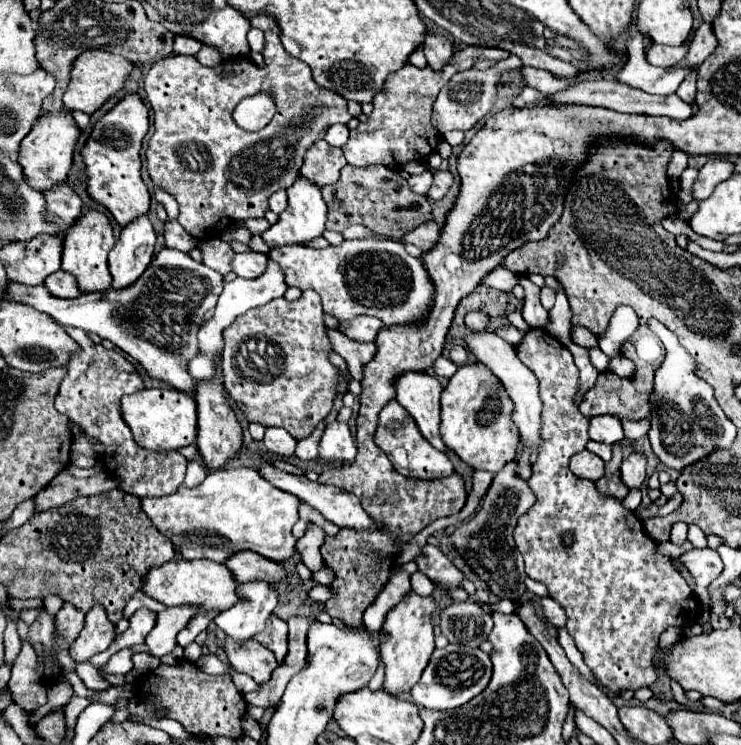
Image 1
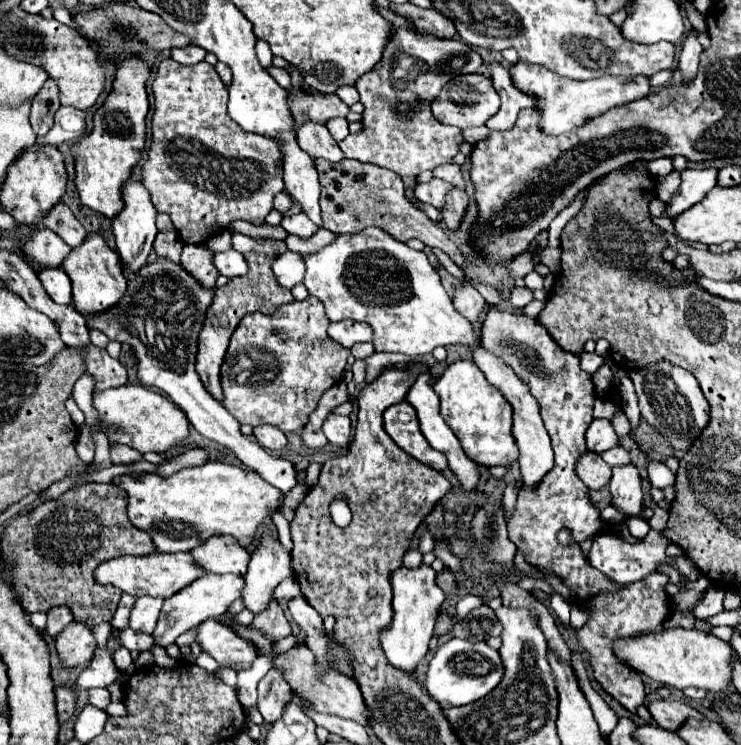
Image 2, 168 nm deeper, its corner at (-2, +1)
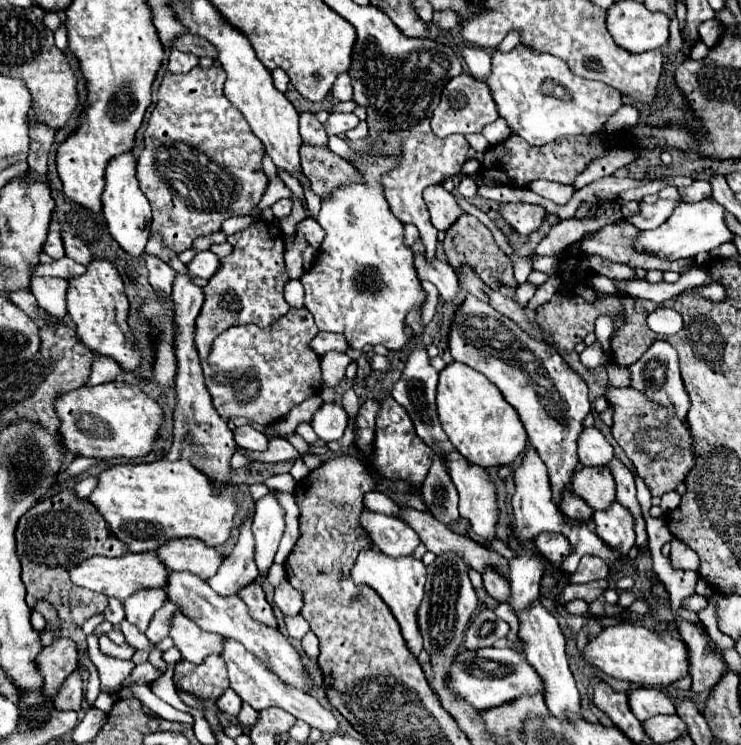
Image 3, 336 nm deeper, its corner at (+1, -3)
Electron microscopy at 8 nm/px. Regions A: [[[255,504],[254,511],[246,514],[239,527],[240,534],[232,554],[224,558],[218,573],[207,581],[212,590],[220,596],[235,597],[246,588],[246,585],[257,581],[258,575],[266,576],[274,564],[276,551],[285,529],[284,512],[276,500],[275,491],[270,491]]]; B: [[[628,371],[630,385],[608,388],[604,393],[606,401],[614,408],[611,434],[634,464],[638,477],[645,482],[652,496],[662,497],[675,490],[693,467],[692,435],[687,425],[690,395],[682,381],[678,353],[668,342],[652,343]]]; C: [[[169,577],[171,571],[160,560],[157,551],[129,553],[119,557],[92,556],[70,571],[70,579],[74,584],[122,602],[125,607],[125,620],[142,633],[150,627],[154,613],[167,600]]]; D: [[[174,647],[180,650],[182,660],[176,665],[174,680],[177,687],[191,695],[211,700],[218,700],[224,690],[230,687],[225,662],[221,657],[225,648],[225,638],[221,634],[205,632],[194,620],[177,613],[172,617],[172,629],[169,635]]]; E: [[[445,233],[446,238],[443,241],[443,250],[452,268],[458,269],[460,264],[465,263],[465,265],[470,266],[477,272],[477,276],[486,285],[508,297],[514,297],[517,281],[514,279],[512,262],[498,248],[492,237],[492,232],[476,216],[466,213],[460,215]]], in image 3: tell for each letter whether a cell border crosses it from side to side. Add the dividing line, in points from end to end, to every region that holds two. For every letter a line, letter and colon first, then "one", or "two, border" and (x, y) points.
A: two, border (253, 512), (250, 523), (250, 530), (254, 541), (252, 560), (259, 574)
B: two, border (629, 385), (649, 400), (670, 408), (681, 421), (686, 423)
C: two, border (166, 589), (140, 589), (123, 603)
D: two, border (220, 655), (215, 653), (209, 654), (199, 663), (182, 660)
E: one

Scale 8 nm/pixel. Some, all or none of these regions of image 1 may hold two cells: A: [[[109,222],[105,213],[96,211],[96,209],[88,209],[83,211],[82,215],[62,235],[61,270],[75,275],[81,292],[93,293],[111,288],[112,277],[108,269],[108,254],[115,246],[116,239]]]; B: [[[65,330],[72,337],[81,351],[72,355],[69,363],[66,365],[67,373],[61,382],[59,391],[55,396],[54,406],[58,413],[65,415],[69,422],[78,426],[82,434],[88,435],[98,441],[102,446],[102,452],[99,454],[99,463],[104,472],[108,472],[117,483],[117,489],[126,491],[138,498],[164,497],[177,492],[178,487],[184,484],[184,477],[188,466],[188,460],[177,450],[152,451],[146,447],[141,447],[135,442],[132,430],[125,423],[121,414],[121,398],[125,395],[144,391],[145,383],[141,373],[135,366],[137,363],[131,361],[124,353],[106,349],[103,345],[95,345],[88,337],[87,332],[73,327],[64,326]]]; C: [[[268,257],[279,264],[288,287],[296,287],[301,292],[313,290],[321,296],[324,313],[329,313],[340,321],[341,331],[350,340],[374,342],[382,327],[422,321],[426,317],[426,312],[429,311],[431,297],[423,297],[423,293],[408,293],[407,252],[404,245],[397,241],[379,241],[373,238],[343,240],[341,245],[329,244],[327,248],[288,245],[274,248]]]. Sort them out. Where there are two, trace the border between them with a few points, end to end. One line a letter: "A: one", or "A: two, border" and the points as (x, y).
A: one
B: one
C: two, border (341, 323), (359, 314), (367, 314), (376, 316), (384, 325)

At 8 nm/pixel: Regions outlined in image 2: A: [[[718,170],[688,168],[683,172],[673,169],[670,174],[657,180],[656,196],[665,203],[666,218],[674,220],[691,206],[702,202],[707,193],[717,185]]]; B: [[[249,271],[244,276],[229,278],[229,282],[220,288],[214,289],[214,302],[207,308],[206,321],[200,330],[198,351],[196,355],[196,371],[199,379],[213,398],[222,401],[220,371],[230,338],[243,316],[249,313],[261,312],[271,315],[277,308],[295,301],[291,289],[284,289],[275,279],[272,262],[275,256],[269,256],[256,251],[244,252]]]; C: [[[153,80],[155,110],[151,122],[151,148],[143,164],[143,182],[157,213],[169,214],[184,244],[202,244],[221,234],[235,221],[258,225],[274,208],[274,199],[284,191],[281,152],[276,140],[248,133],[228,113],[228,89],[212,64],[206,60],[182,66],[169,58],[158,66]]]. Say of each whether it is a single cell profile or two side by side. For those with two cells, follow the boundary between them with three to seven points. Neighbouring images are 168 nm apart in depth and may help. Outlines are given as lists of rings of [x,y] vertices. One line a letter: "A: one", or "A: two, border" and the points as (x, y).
A: two, border (680, 173), (678, 186), (664, 202)
B: one
C: one

